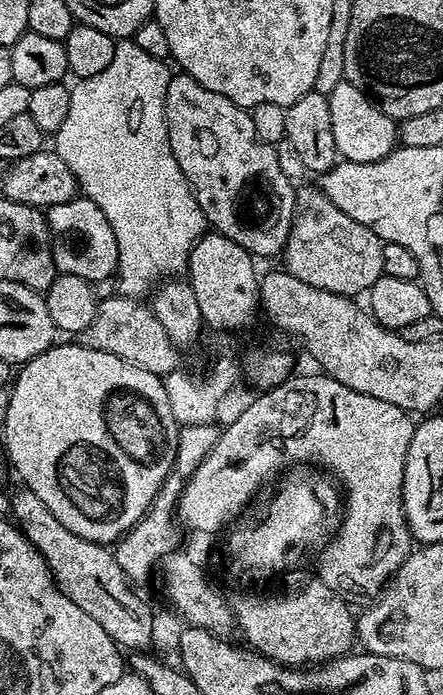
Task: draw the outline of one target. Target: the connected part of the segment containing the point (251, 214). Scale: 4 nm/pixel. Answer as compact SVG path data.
M181 72L169 79L164 105L166 106L167 137L170 138L170 148L174 152L174 158L178 160L178 166L182 168L183 174L186 176L187 181L190 182L199 208L207 218L209 225L215 231L222 233L232 241L243 246L253 257L261 258L260 256L274 255L277 257L283 251L285 242L289 238L289 232L292 229L292 222L298 203L298 194L295 186L293 188L283 166L280 164L280 158L276 152L278 150L271 144L261 143L257 138L257 130L254 129L251 113L245 108L238 107L236 103L230 102L225 95L217 94L212 90L206 90L193 76Z

